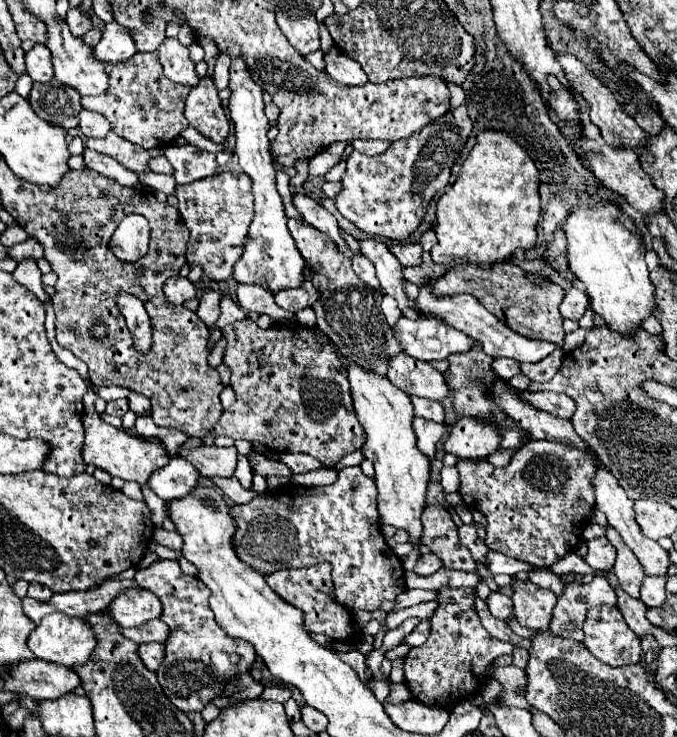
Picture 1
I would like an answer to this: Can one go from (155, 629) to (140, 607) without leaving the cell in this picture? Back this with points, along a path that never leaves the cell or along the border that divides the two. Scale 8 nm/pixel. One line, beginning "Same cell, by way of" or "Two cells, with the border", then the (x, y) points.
Two cells, with the border (123, 629), (140, 627), (142, 626), (142, 624), (147, 624), (148, 622), (150, 622), (150, 620), (161, 619)

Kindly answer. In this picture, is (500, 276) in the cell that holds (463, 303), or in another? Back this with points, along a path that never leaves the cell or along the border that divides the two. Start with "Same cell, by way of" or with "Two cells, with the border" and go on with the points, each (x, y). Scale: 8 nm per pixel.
Two cells, with the border (436, 281), (436, 294), (442, 296), (459, 293), (472, 294), (488, 312), (491, 312), (498, 320), (504, 322), (510, 330), (526, 338), (546, 342)

